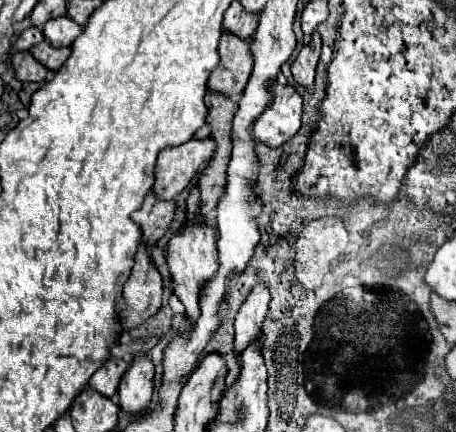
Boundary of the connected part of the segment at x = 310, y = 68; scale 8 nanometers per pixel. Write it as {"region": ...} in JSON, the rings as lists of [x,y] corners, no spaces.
{"region":[[[314,31],[310,43],[300,49],[296,61],[292,63],[292,75],[294,75],[296,83],[300,83],[302,87],[312,87],[312,83],[314,83],[316,63],[320,59],[320,45],[322,45],[320,33]]]}

